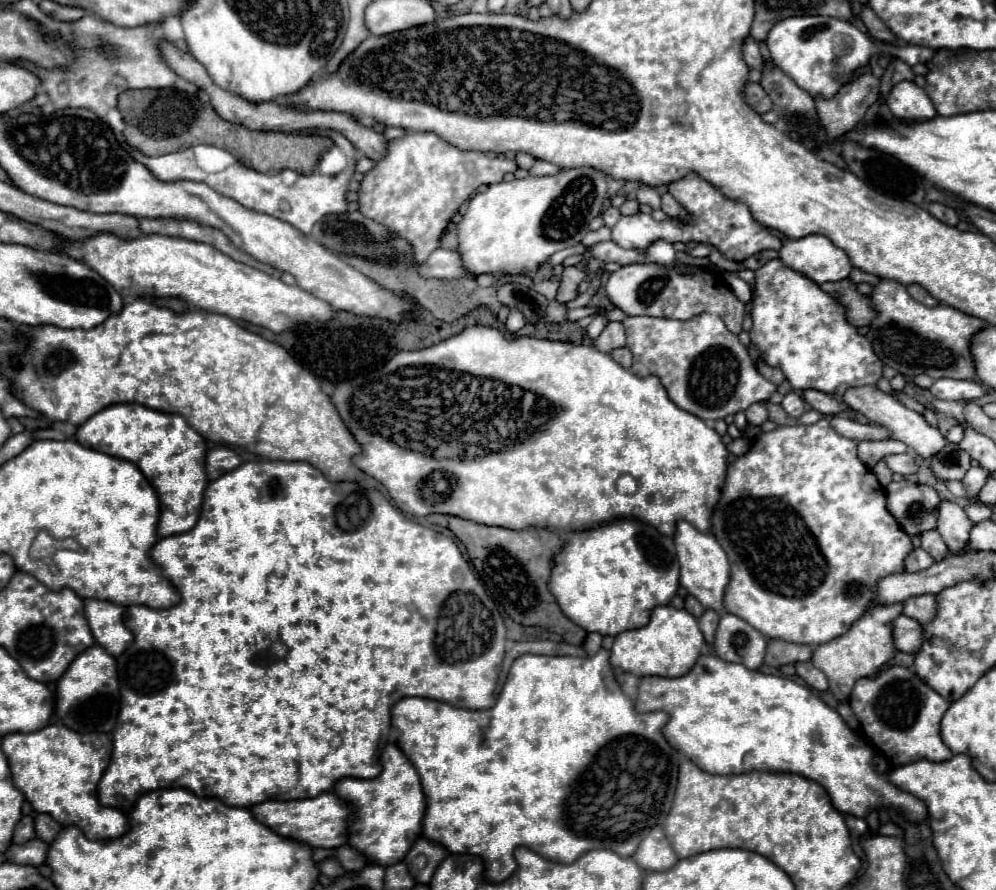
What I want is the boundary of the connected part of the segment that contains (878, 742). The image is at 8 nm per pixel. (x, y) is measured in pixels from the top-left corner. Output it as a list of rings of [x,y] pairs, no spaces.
[[[891,666],[875,678],[861,678],[851,692],[849,704],[865,736],[887,756],[893,766],[919,758],[945,762],[953,756],[943,744],[939,732],[939,724],[949,708],[949,702],[931,690],[911,668]]]

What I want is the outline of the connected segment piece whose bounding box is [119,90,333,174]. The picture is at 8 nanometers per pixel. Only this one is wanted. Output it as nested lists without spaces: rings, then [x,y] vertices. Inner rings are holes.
[[[127,90],[119,96],[119,110],[125,118],[127,142],[147,156],[179,152],[197,144],[225,148],[245,166],[259,172],[281,172],[285,168],[299,174],[311,174],[319,158],[333,148],[333,140],[319,134],[285,134],[285,132],[253,132],[245,126],[225,122],[219,114],[205,106],[195,94],[179,90]]]

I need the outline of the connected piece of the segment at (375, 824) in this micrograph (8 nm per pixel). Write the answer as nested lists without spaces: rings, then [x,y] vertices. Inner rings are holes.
[[[387,744],[381,754],[383,772],[373,780],[343,778],[335,784],[335,794],[323,792],[315,798],[303,800],[267,800],[251,806],[251,812],[259,822],[271,828],[275,834],[301,842],[309,848],[339,848],[345,842],[361,852],[367,862],[379,866],[391,866],[403,860],[407,850],[421,834],[421,818],[425,812],[425,796],[419,776],[407,756],[397,744]],[[351,812],[351,816],[349,816]],[[349,816],[349,820],[347,820]]]

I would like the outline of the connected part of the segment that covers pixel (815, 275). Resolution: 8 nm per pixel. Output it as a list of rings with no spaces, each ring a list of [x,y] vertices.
[[[819,234],[799,240],[785,238],[783,248],[779,250],[779,258],[785,266],[801,272],[817,284],[849,278],[853,270],[847,254],[833,246],[829,238]]]

